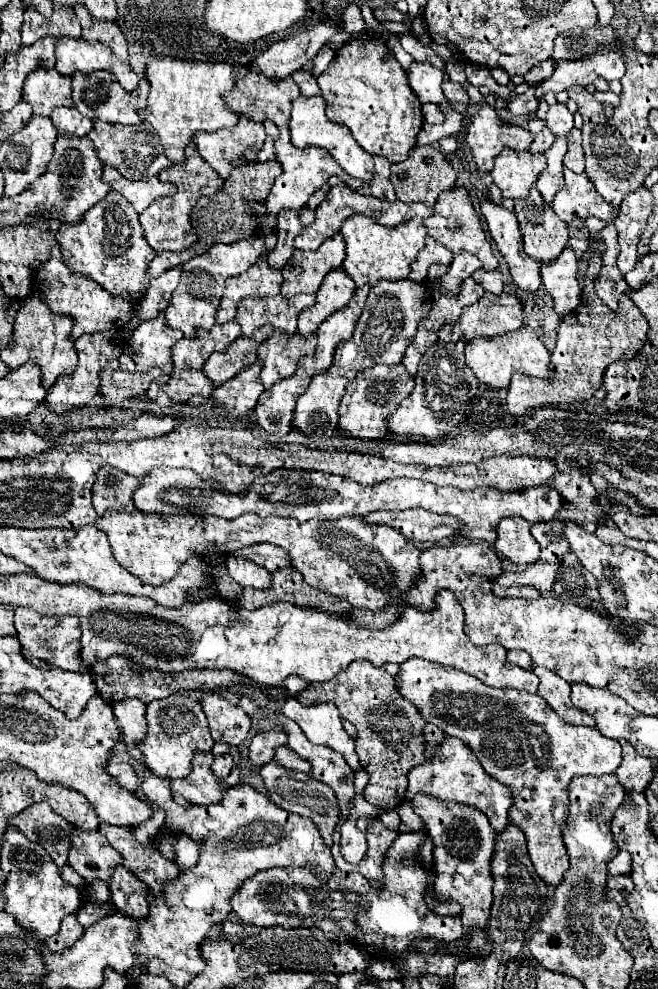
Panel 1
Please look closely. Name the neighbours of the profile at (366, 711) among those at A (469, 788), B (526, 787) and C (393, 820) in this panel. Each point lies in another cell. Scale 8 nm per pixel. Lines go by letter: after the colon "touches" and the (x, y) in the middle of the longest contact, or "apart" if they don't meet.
A: touches (407, 778)
B: touches (418, 711)
C: touches (388, 809)

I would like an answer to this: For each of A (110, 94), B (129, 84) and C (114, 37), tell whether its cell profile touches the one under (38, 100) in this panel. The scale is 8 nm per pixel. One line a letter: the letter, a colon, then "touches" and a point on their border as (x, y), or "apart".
A: touches (71, 90)
B: touches (61, 72)
C: apart

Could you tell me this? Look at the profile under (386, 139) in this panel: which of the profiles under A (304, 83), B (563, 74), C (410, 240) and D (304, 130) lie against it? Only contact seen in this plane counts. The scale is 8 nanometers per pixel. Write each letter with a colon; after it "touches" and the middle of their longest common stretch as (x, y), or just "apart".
A: touches (318, 86)
B: apart
C: apart
D: touches (344, 125)

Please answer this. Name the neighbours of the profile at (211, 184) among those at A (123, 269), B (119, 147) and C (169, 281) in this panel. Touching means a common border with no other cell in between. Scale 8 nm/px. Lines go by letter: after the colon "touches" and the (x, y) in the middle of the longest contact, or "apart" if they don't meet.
A: touches (144, 234)
B: touches (163, 169)
C: apart

